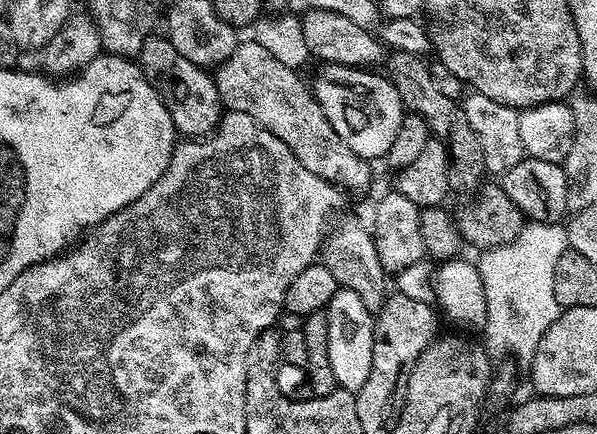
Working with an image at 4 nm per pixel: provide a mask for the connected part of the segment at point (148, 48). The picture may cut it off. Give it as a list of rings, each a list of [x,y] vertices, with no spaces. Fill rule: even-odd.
[[[152,35],[143,44],[137,64],[143,70],[145,79],[161,95],[165,107],[175,124],[176,134],[187,139],[202,139],[215,132],[223,119],[225,106],[215,86],[215,78],[197,63],[189,63],[177,47],[163,35]]]

